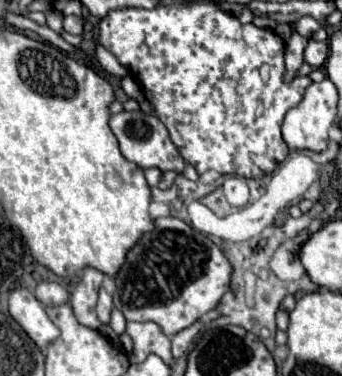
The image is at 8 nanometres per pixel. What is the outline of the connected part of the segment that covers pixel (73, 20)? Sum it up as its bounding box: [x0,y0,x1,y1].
[63,16,83,34]

